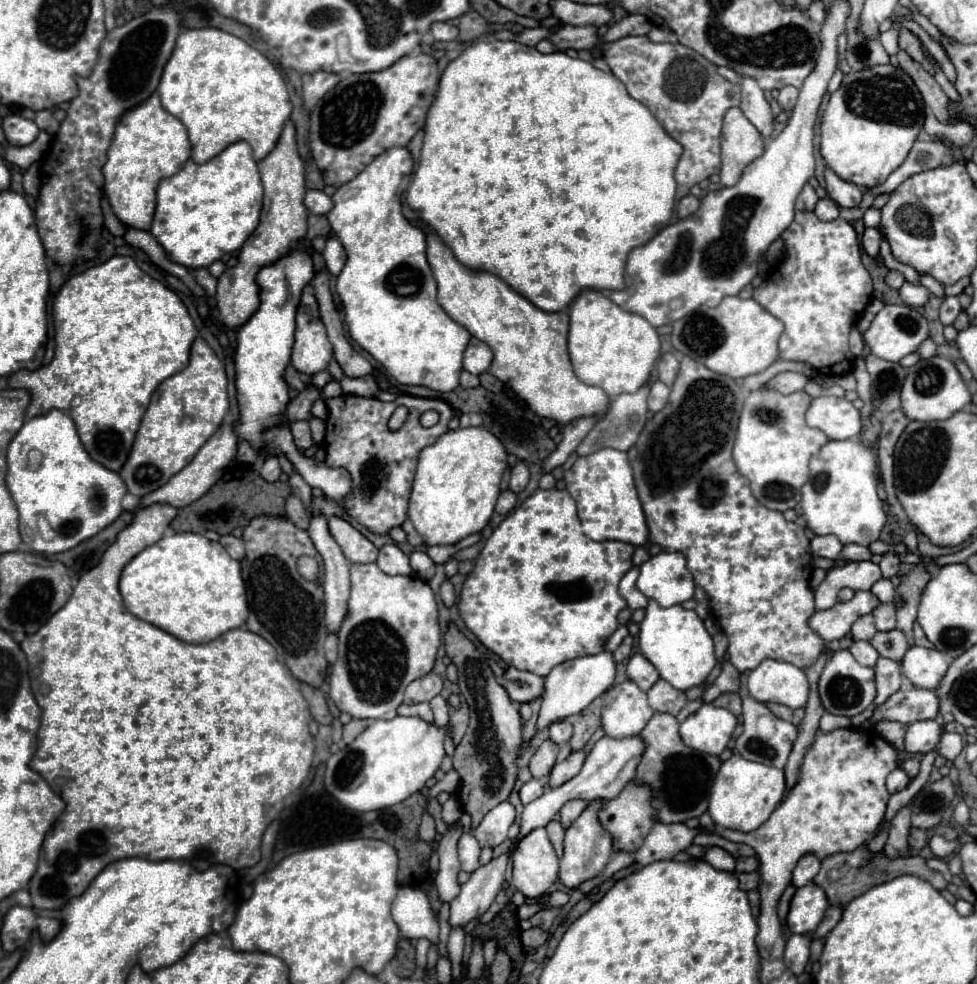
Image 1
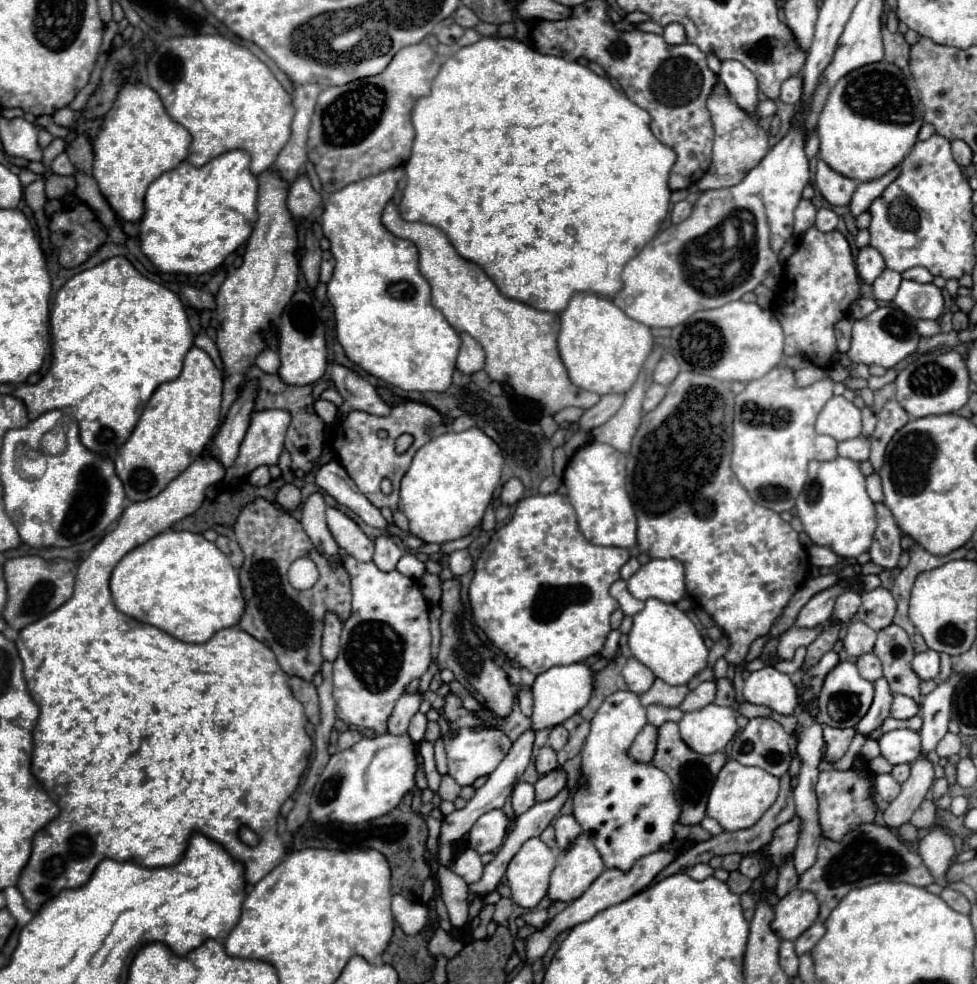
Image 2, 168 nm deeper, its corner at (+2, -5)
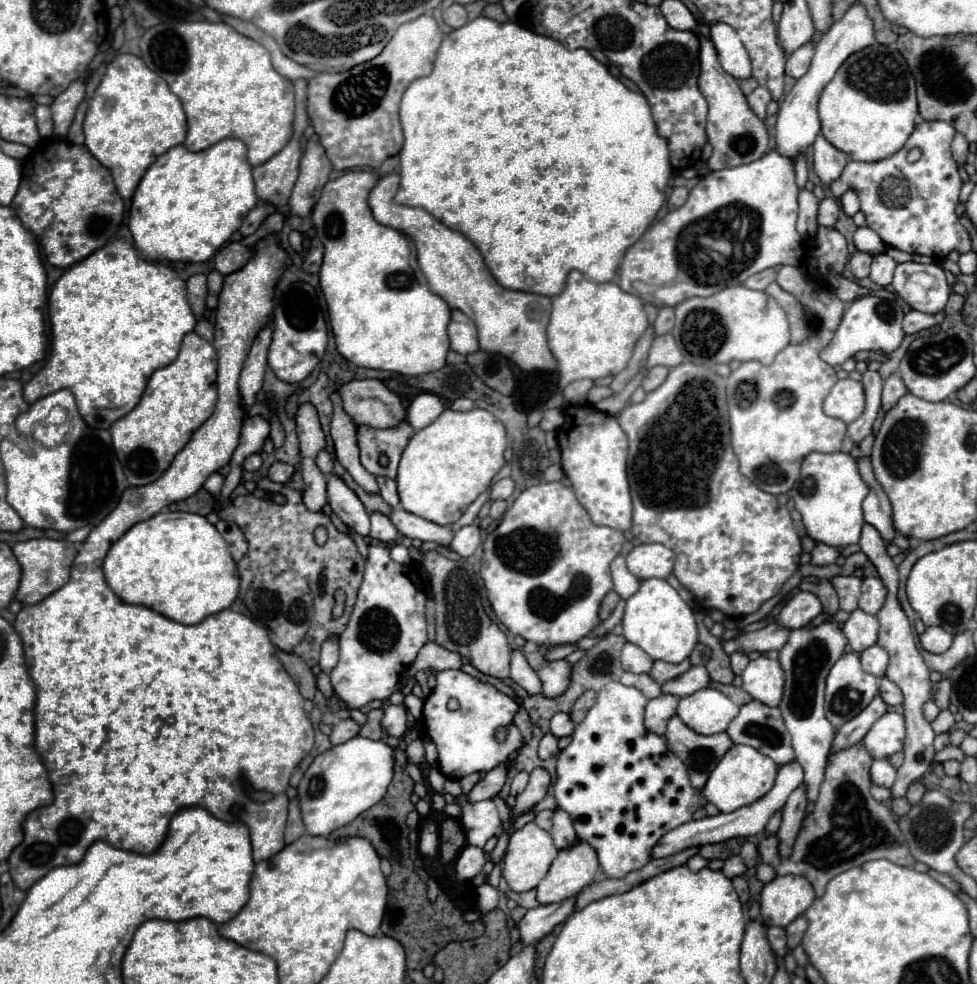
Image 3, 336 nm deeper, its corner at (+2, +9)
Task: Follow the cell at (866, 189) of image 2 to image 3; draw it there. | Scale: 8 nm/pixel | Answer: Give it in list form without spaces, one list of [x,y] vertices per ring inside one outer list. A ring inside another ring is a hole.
[[[846,191],[846,193],[842,195],[840,203],[842,203],[842,209],[844,209],[844,213],[846,213],[848,217],[854,217],[854,215],[860,211],[860,201],[858,201],[858,195],[856,195],[854,191]]]

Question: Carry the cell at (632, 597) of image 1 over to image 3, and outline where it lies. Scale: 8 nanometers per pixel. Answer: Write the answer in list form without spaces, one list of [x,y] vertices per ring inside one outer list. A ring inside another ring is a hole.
[[[618,555],[614,561],[612,561],[612,579],[614,579],[614,591],[626,599],[630,597],[630,593],[636,593],[638,591],[638,577],[632,575],[626,567],[626,561],[622,555]]]

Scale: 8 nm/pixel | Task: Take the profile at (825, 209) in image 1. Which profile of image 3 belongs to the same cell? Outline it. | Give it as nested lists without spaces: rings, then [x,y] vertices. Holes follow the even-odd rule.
[[[824,199],[820,201],[820,209],[818,209],[818,225],[822,227],[834,227],[836,219],[838,219],[838,203],[834,199]]]

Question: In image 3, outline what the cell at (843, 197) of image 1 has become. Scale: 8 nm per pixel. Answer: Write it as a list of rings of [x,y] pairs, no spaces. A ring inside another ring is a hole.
[[[822,135],[816,137],[812,149],[814,149],[814,171],[820,177],[820,181],[824,185],[828,185],[830,181],[838,179],[842,169],[846,167],[846,161],[848,161],[846,153],[836,149]]]

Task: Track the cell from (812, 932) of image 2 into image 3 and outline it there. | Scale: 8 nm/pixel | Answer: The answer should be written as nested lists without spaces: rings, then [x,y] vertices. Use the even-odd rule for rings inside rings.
[[[796,917],[796,919],[786,927],[786,945],[788,945],[790,951],[800,945],[804,931],[806,931],[806,917]]]

